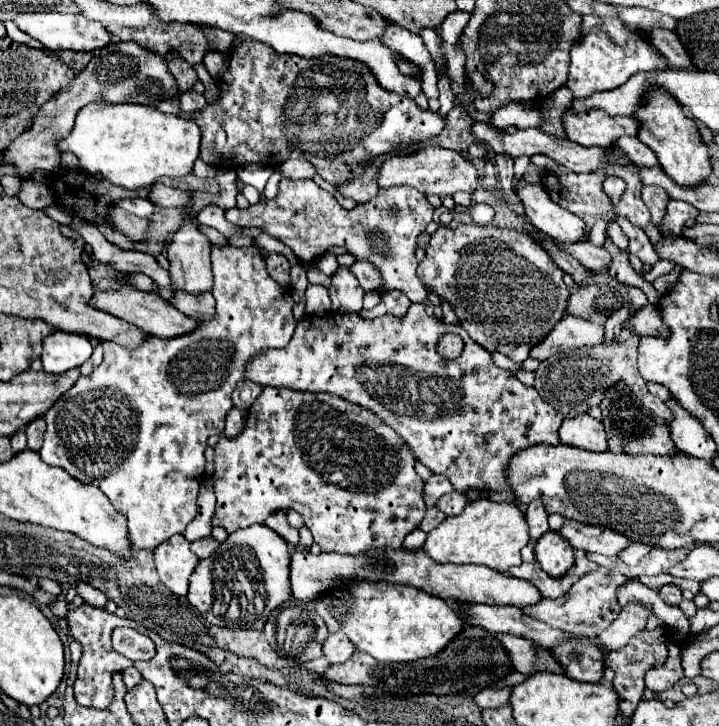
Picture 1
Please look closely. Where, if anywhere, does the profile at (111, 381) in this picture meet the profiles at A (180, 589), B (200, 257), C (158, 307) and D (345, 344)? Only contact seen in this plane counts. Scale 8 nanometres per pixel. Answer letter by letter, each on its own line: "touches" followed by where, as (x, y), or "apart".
A: touches (167, 539)
B: touches (211, 268)
C: touches (176, 337)
D: touches (254, 355)

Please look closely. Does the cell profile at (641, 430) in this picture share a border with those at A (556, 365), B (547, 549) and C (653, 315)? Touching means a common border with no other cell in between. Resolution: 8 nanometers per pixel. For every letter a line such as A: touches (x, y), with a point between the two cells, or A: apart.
A: touches (637, 398)
B: apart
C: apart

